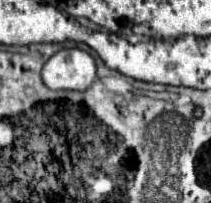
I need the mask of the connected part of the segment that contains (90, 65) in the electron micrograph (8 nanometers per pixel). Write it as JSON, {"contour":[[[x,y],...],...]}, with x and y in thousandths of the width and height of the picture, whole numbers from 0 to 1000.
{"contour":[[[379,236],[284,246],[209,315],[199,394],[237,443],[398,453],[455,394],[445,286]]]}

